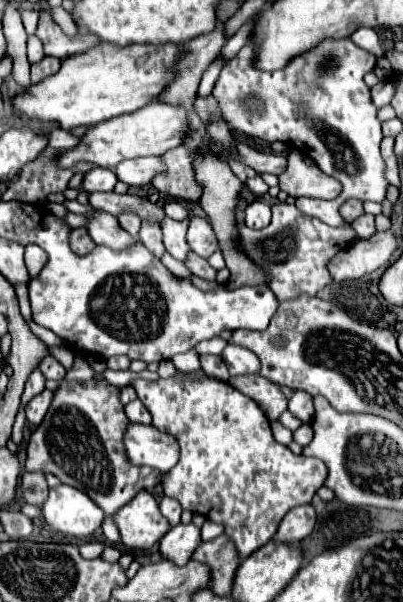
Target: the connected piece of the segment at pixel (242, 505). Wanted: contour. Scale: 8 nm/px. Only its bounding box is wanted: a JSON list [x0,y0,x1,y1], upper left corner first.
[129,377,327,559]

